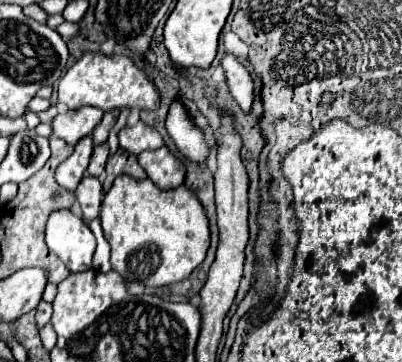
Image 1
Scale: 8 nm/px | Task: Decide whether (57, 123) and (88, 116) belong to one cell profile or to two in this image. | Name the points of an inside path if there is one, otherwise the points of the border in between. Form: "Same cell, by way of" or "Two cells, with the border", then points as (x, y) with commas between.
Same cell, by way of (80, 116)

